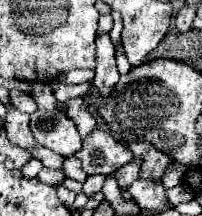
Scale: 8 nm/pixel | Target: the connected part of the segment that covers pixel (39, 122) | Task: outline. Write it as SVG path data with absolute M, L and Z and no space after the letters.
M33 83L31 97L39 107L35 113L31 113L29 123L37 143L63 157L71 157L77 149L81 149L81 137L75 121L57 107L51 87L47 83Z

